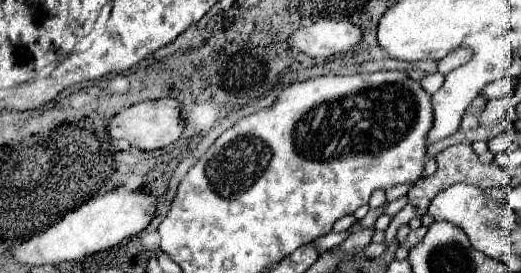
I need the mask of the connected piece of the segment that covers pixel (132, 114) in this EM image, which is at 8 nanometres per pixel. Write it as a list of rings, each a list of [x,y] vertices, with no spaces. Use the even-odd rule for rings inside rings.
[[[172,98],[146,100],[146,102],[134,104],[130,108],[124,108],[112,118],[112,122],[108,126],[108,134],[112,138],[124,138],[134,148],[140,148],[140,150],[156,150],[156,148],[170,146],[174,140],[178,140],[182,130],[184,130],[184,122],[180,118],[180,102],[176,102]]]

